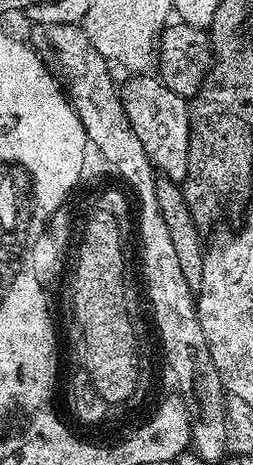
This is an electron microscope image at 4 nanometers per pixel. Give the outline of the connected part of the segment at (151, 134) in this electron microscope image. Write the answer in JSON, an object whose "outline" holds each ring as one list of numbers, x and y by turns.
{"outline":[[153,75,130,76,130,81,120,86,121,106,139,143,143,143,143,151,149,156,154,170,180,183,187,171,189,105,186,98,175,95,175,91,168,89,156,76,149,76]]}

